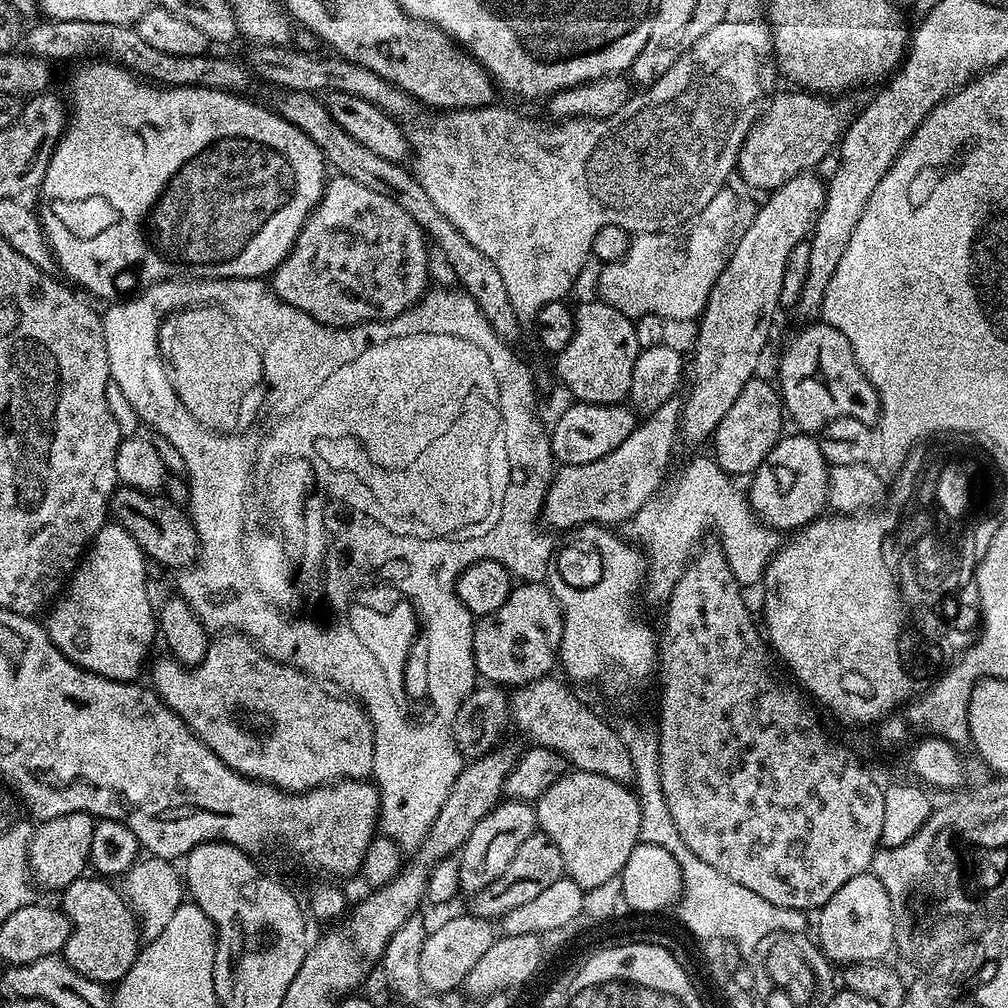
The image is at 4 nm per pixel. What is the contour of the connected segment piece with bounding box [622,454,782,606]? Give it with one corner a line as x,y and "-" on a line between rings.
705,454
705,456
694,457
685,466
684,473
672,485
670,484
648,500
646,506
642,506
642,510
638,510
638,514
634,514
622,528
622,531
625,532
623,532
623,535
629,541
639,545
645,557
650,561
650,567
646,572
646,596
648,592
649,598
654,603
660,604
660,606
667,605
675,583
682,578
684,569
692,560
698,545
704,540
702,539
703,536
712,527
716,527
720,531
718,543
724,549
726,562
729,563
730,570
733,571
737,582
741,586
747,586
747,584
759,585
764,579
764,572
768,568
768,563
772,561
772,557
776,555
776,550
782,543
782,536
779,531
765,525
753,512
749,504
749,497
743,491
740,493
732,485
735,484
733,477
720,469
711,455

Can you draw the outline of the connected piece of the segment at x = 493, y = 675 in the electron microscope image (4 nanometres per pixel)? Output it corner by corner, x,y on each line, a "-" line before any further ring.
517,583
510,598
506,598
494,614
486,614
475,621
472,653
477,673
497,686
523,686
545,679
551,673
548,671
557,667
563,625
560,602
547,583

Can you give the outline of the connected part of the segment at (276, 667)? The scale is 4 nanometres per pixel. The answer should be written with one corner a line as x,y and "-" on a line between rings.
243,634
217,635
196,668
185,668
171,658
158,661
150,684
160,701
178,713
207,748
246,778
273,784
283,792
308,792
334,780
362,780
372,775
374,732
368,713
355,699
327,692
327,687
307,672
270,658

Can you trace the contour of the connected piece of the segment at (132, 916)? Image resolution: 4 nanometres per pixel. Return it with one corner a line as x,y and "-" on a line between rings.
85,874
80,876
62,893
62,910
68,915
68,921
72,923
70,938
66,942
62,956
68,961
68,965
78,974
90,978
94,982
105,986
115,986
119,984
123,976
134,966
136,956
142,947
142,933
138,923
138,917
130,907
127,900
119,891
111,888
109,881
104,878
97,878
95,875

